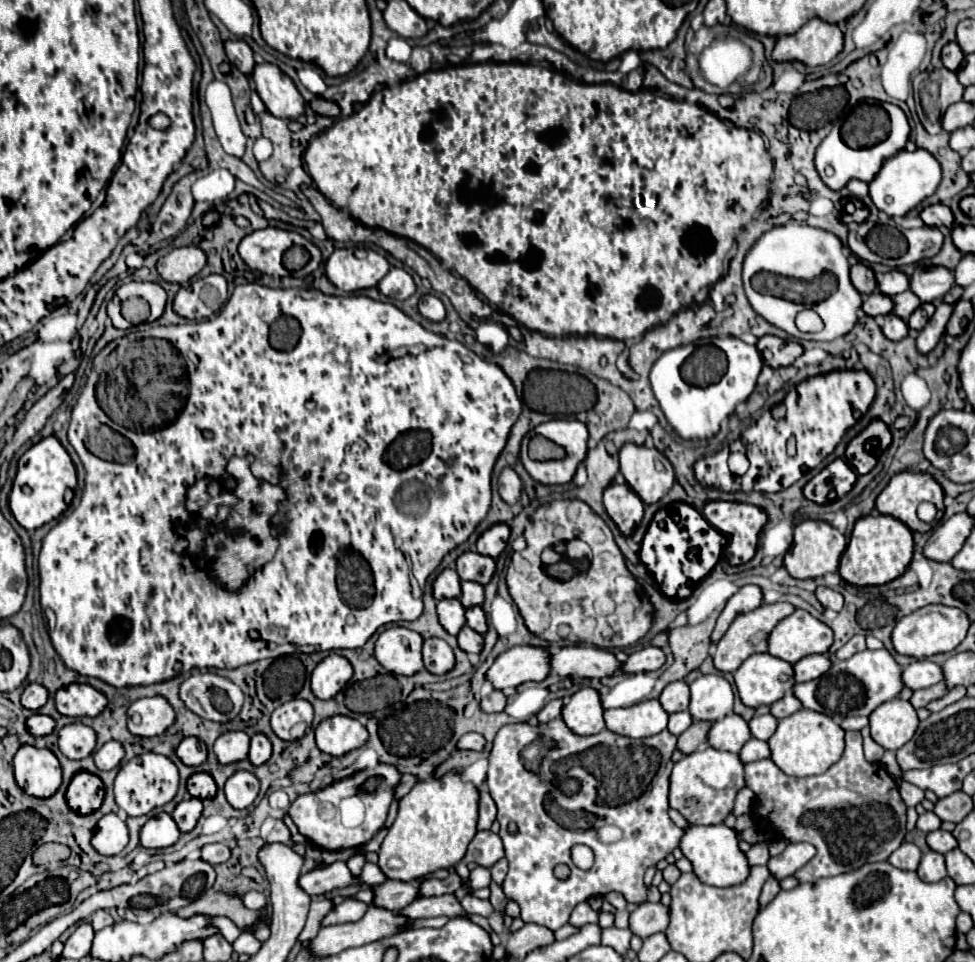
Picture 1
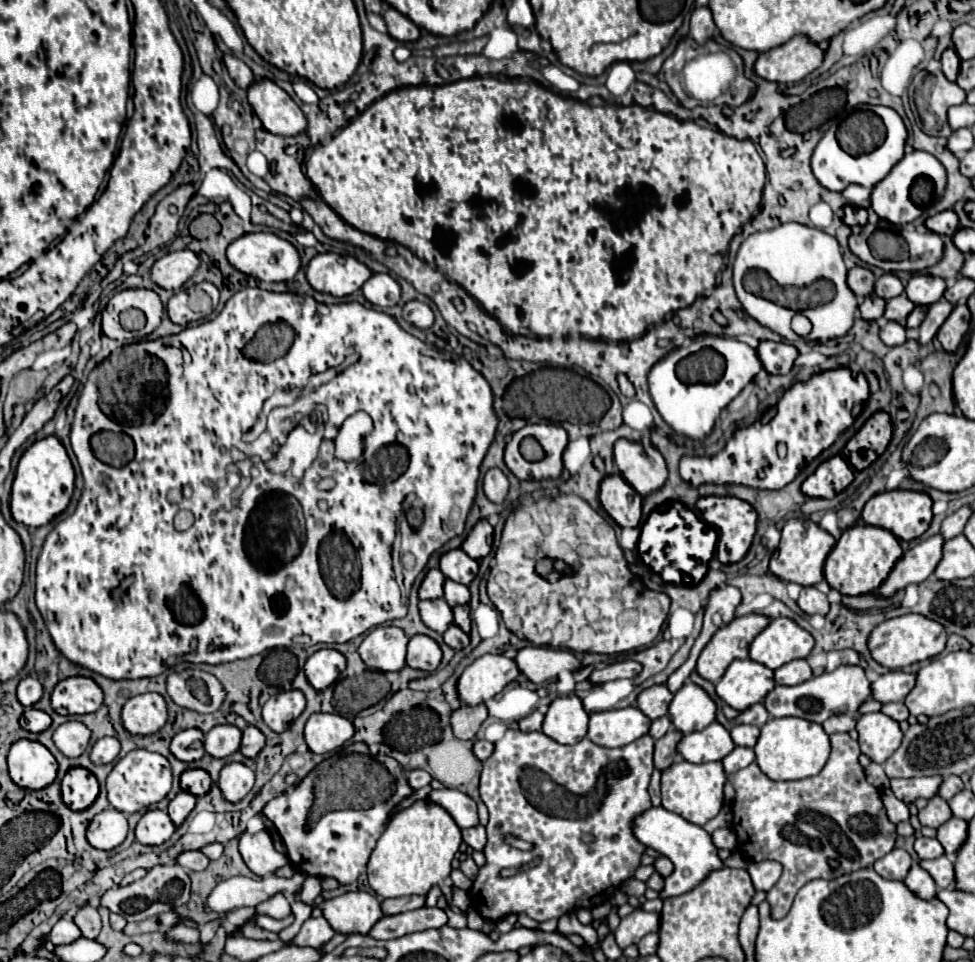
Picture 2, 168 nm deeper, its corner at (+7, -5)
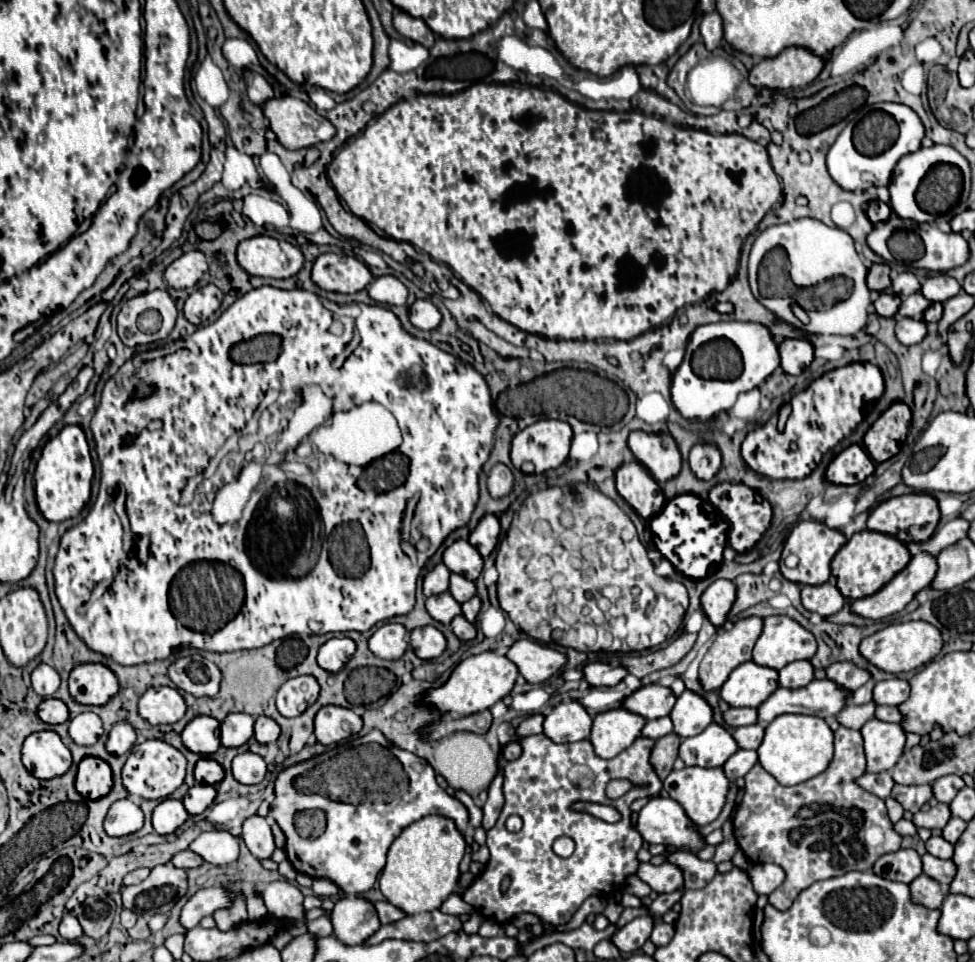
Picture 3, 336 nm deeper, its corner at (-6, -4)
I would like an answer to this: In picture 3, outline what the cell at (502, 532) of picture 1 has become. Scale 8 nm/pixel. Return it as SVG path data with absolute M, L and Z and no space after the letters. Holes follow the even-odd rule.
M489 513L489 515L485 515L485 517L477 523L477 527L471 531L469 543L481 553L481 557L487 557L487 555L495 549L495 545L497 545L499 531L501 531L499 519Z

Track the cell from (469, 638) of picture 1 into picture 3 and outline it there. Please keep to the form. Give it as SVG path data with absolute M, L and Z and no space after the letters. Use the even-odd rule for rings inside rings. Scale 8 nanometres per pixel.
M457 615L457 617L451 621L451 629L453 629L453 633L459 637L459 641L475 639L475 625L469 623L463 615Z

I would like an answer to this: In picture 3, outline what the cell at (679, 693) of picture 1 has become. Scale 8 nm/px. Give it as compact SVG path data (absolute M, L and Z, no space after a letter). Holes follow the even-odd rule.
M659 683L645 685L637 691L633 691L629 697L623 699L623 709L637 713L645 719L659 719L671 713L677 697L669 687L663 687Z

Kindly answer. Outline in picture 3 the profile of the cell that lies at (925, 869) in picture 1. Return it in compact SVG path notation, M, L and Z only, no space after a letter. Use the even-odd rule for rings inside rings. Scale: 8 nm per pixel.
M919 875L909 885L909 891L911 891L913 903L929 907L929 909L939 909L941 903L943 903L943 897L945 897L943 891L939 889L939 883L931 881L931 877L927 877L927 875Z

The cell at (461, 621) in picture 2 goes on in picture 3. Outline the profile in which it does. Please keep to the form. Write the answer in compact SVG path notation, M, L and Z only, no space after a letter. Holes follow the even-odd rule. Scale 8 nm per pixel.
M475 595L475 597L471 597L469 601L465 601L461 607L463 607L463 617L465 617L467 621L475 623L475 617L477 617L477 613L479 613L479 609L481 609L481 599Z

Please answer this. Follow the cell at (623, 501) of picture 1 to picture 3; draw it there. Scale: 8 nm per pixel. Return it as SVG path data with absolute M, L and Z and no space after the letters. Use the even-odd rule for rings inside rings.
M639 461L617 469L617 491L643 519L653 517L665 505L663 489Z

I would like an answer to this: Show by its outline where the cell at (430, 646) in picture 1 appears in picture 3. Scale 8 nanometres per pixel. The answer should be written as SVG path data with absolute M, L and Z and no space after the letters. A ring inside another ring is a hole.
M425 625L409 633L409 645L411 649L415 649L417 657L429 661L429 659L437 659L445 651L447 641L439 629L435 629L433 625Z

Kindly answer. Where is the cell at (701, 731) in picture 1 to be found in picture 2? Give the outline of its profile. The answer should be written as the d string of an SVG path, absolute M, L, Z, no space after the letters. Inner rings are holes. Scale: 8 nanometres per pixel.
M670 728L666 732L666 736L662 736L660 740L656 740L656 750L654 750L654 766L664 770L668 768L674 758L678 756L678 742L682 740L682 732L678 732L676 728Z

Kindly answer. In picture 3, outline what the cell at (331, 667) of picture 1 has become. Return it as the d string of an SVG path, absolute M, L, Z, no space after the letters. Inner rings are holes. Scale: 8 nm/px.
M333 637L327 643L321 645L319 655L317 655L317 663L331 671L337 673L343 669L343 665L347 663L347 659L355 653L355 643L349 637Z

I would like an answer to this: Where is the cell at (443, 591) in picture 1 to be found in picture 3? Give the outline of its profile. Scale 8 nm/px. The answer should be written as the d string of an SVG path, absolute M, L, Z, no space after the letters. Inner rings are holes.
M437 563L425 577L423 577L423 593L427 597L431 595L439 595L443 591L449 589L449 575L451 571L443 565L443 563Z

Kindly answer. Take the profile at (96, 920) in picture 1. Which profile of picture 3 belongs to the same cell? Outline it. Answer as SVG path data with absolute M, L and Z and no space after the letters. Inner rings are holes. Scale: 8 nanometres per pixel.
M87 897L77 909L75 909L75 917L79 919L83 933L93 937L93 939L101 939L103 935L107 935L111 921L115 915L115 903L111 897Z

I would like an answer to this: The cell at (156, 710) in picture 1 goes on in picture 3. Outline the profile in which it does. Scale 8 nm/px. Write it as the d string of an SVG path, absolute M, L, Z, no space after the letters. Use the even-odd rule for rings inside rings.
M151 687L139 699L139 715L151 725L175 723L185 715L183 695L173 687Z

